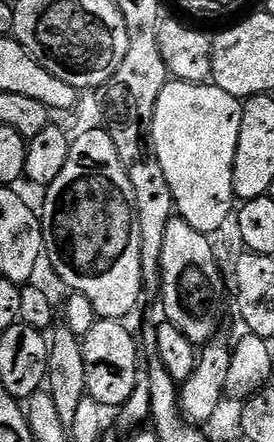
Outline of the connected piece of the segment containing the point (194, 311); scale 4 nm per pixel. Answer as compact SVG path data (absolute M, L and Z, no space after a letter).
M174 218L166 226L166 239L162 242L162 262L160 263L160 287L158 289L159 295L164 295L164 312L167 323L178 326L178 330L182 330L182 334L186 334L186 338L190 338L190 342L197 346L203 346L210 340L217 339L221 335L220 323L224 320L224 276L220 273L220 264L216 261L216 252L212 249L212 244L207 235L198 230L194 230L194 226L190 226L190 222Z

